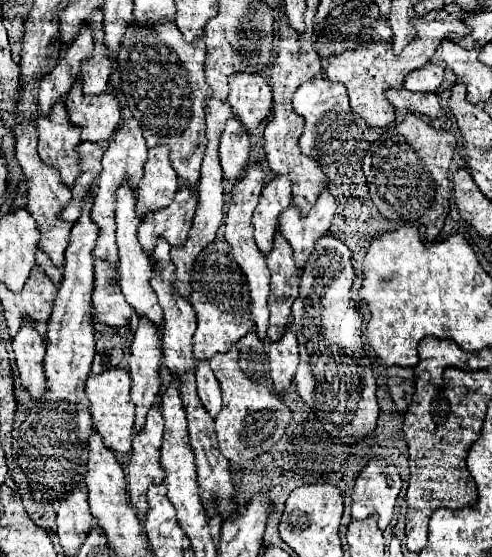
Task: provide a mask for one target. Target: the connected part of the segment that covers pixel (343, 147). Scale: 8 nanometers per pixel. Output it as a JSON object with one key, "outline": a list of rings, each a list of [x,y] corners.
{"outline":[[[310,79],[294,93],[294,111],[304,119],[304,131],[300,135],[300,151],[314,159],[322,169],[338,165],[346,155],[354,155],[354,143],[358,143],[358,131],[362,117],[352,113],[346,89],[340,83],[328,79]]]}

